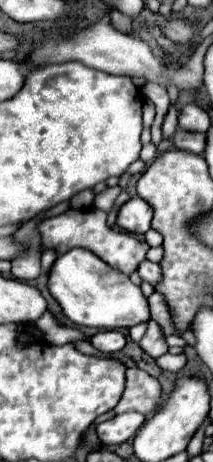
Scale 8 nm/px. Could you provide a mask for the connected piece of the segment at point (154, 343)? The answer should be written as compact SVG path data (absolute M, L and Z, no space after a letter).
M149 320L149 330L147 330L147 334L143 336L143 340L139 342L139 346L141 346L149 356L153 356L153 358L159 358L159 356L163 356L163 354L169 350L169 346L167 346L167 342L165 342L165 336L163 336L163 332L161 332L161 326L159 326L155 320Z

